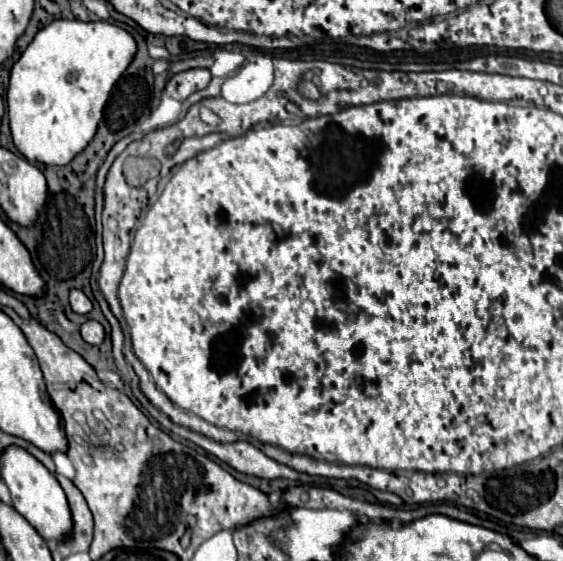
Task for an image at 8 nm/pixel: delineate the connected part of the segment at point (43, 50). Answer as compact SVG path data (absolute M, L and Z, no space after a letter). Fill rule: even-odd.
M53 20L37 32L15 62L7 90L9 126L17 150L29 162L69 164L95 136L103 104L135 54L135 38L103 20Z

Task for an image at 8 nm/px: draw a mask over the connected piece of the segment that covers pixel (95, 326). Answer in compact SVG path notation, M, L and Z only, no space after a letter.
M87 320L81 326L81 336L83 336L85 342L99 346L105 340L105 328L99 322L95 322L95 320Z

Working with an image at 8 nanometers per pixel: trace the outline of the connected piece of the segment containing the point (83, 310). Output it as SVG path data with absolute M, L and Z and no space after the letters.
M71 290L71 296L69 296L69 302L71 302L71 308L73 312L77 314L89 314L93 310L93 304L91 300L81 292L81 290Z

